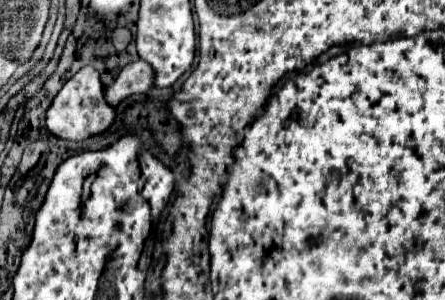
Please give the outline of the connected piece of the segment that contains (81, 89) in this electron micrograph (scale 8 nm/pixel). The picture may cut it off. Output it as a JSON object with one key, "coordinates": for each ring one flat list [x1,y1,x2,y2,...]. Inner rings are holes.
{"coordinates":[[86,65,77,71,57,93,57,97,53,99,49,111,47,111,47,129,63,139,69,141,81,141,85,137,91,137,95,133,103,133,115,117,115,111,111,105,107,105,105,97,103,97,103,85,100,74,94,67]]}

